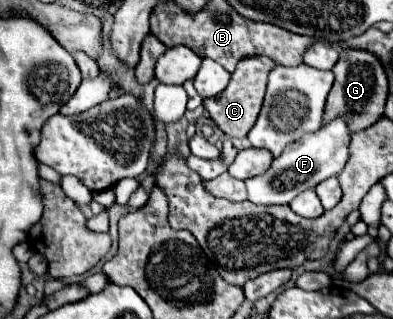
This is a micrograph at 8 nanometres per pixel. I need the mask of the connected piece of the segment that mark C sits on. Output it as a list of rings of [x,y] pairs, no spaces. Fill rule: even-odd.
[[[248,56],[244,60],[240,60],[240,64],[236,66],[236,70],[232,72],[230,84],[226,86],[226,90],[220,96],[208,98],[204,100],[204,108],[208,110],[210,118],[214,120],[214,124],[228,136],[232,138],[244,138],[250,128],[254,126],[262,100],[264,100],[264,92],[266,92],[266,78],[268,72],[272,70],[274,62],[266,56]]]

